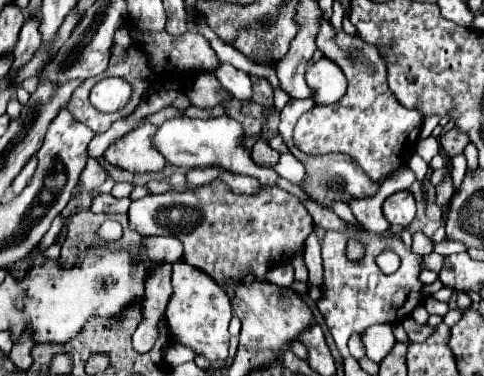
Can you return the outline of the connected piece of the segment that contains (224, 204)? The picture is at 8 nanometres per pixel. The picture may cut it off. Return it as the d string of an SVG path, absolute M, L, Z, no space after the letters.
M213 180L199 190L195 188L181 194L165 192L135 200L129 206L129 224L143 238L179 238L185 248L183 260L207 272L221 286L245 276L263 280L269 268L289 260L293 252L303 246L313 228L309 212L293 194L281 188L263 186L257 196L237 196L231 194L219 180Z

